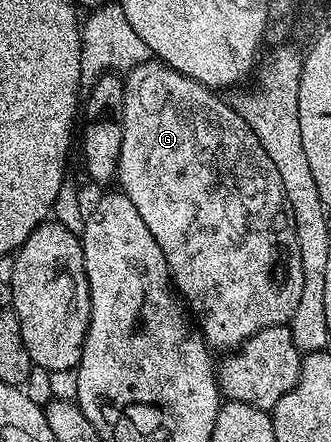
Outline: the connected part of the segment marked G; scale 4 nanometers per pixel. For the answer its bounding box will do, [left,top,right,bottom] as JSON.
[115,59,303,351]

